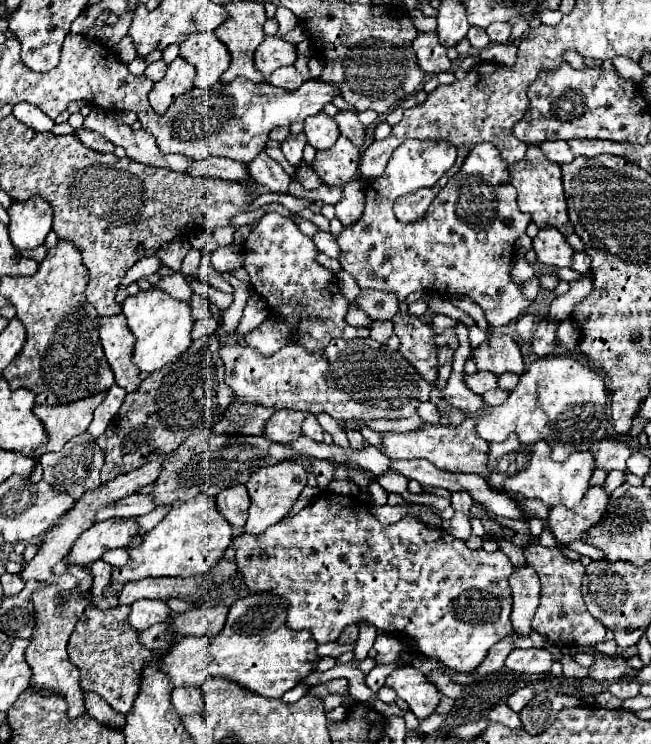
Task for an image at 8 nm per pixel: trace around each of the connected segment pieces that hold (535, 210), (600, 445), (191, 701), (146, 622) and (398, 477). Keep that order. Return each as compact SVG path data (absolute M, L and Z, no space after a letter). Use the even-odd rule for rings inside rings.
M528 146L528 152L524 160L518 164L512 164L508 168L510 172L510 182L518 190L518 208L522 212L528 212L532 216L532 222L538 228L544 228L546 224L552 224L558 228L562 234L572 234L572 222L568 220L568 210L566 210L566 198L564 198L564 188L562 188L562 170L558 164L548 162L544 154L540 152L538 146Z
M604 438L602 442L596 442L596 446L592 446L592 456L594 456L594 464L596 468L602 470L626 470L626 460L630 458L630 448L624 442L612 440L612 438Z
M176 688L172 692L172 706L180 718L186 714L202 714L204 700L200 688Z
M136 600L130 606L128 622L136 630L146 630L158 622L166 622L170 616L170 608L162 600Z
M394 470L384 472L384 474L378 478L378 482L380 482L380 486L382 486L384 490L388 490L388 492L398 492L398 494L402 494L406 500L410 500L410 502L420 502L420 500L422 500L422 496L412 496L412 494L406 490L408 478L404 478L402 474L396 474Z

